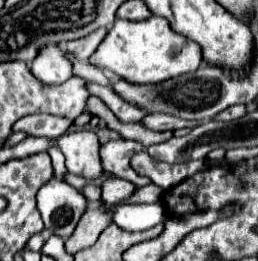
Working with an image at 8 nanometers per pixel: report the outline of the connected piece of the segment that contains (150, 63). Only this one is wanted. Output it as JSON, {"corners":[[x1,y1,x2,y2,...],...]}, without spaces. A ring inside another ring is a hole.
{"corners":[[150,16,148,20,140,22,116,20,90,60,100,68,116,72,128,82,158,84,168,78,194,72,200,66,202,56,200,46,196,46,196,42,192,42,190,38,172,32,170,22,164,16]]}

